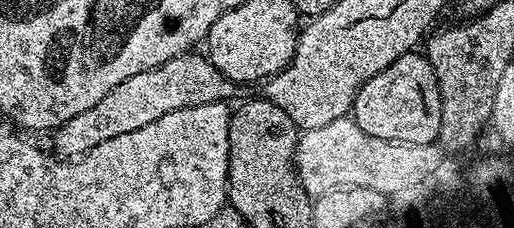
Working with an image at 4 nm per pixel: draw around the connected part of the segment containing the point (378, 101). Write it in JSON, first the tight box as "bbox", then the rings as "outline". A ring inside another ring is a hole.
{"bbox":[351,50,441,144],"outline":[[[414,50],[403,58],[391,62],[387,70],[375,74],[359,90],[351,109],[351,118],[371,138],[387,138],[391,142],[411,142],[412,144],[431,144],[441,135],[441,95],[435,70],[429,65],[428,55]]]}

